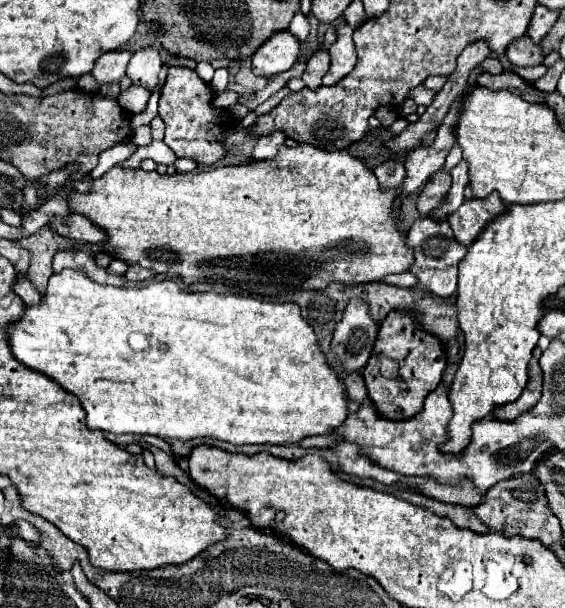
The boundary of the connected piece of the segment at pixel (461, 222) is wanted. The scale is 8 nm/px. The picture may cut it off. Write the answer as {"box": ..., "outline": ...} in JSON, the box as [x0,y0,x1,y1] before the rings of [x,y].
{"box":[446,193,506,245],"outline":[[[492,193],[486,199],[466,199],[458,211],[448,215],[446,221],[454,229],[456,241],[470,245],[488,227],[488,223],[492,223],[492,219],[500,217],[504,211],[506,205],[496,193]]]}

